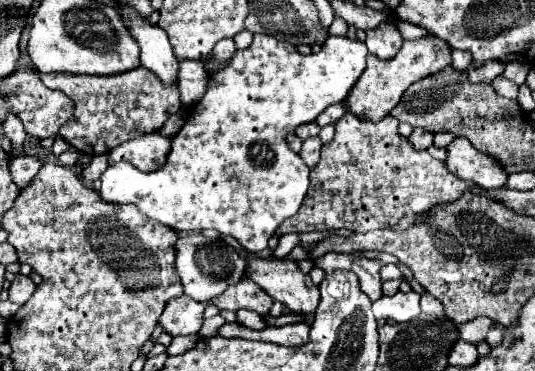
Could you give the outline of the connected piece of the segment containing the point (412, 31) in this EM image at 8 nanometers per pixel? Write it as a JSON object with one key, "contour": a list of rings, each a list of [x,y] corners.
{"contour":[[[398,22],[398,28],[404,36],[404,40],[414,40],[414,38],[420,38],[420,36],[428,36],[428,32],[424,28],[418,28],[414,24],[404,24],[404,22]]]}

